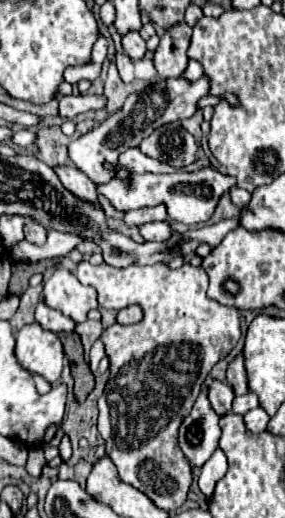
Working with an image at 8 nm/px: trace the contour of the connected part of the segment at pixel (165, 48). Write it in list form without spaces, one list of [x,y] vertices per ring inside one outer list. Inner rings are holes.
[[[186,24],[172,26],[154,52],[154,66],[160,78],[180,78],[188,66],[186,48],[190,46],[192,28]]]

